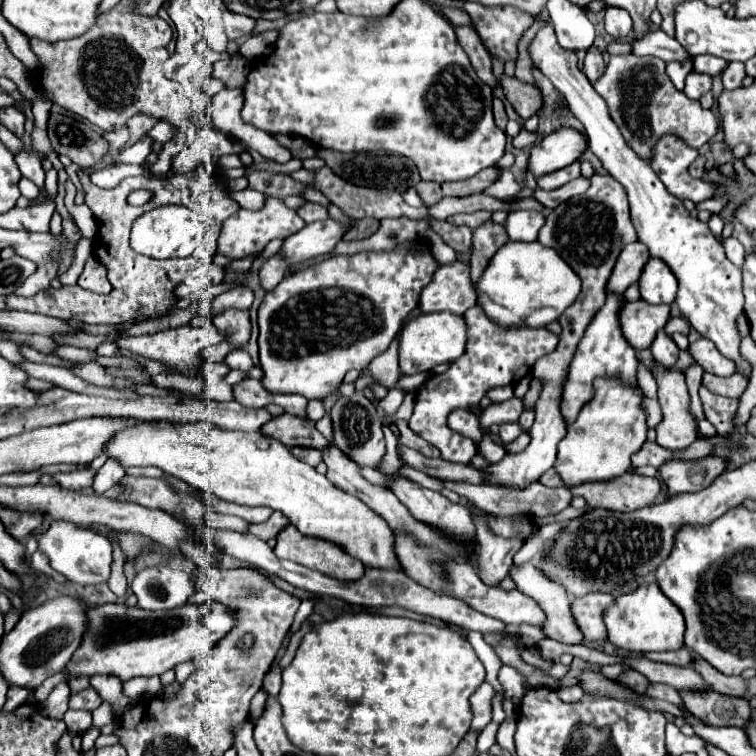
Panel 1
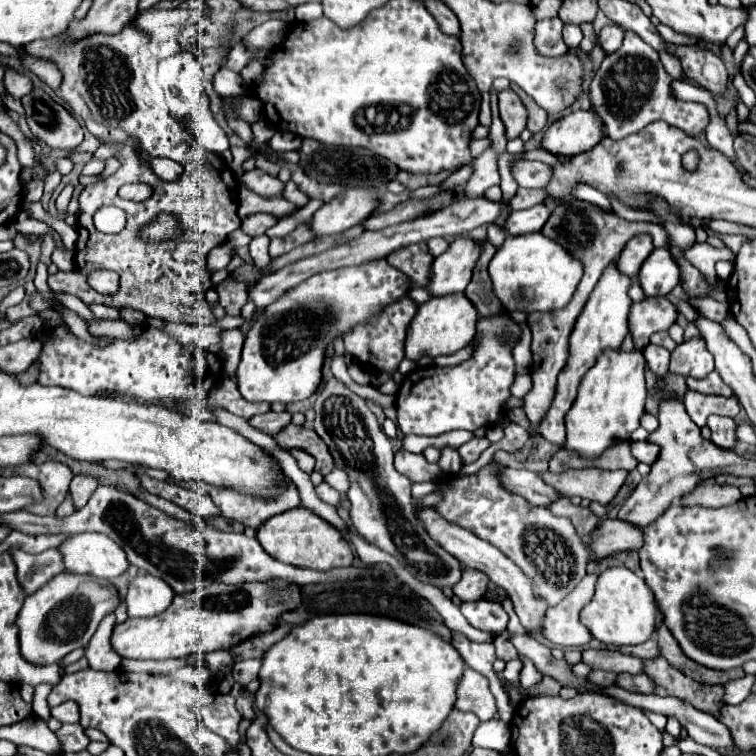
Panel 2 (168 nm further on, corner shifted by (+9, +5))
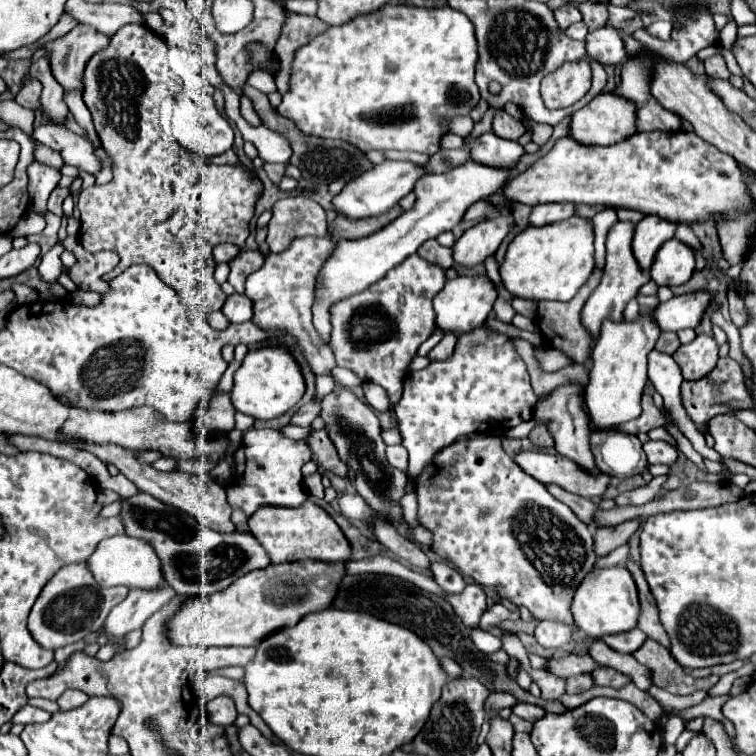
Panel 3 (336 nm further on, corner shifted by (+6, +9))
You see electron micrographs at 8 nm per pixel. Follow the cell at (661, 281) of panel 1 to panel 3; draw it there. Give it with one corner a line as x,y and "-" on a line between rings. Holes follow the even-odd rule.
671,238
655,254
651,266
651,280
657,286
681,286
695,270
695,256
689,246

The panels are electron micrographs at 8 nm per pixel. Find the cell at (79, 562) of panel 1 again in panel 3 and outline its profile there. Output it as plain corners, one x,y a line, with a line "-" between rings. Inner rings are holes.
117,534
111,538
105,538
97,544
97,550
87,558
87,566
93,574
93,578
101,586
117,586
123,584
127,588
153,588
163,584
161,580
161,568
157,562
157,556
153,554
153,548
147,542
141,542
137,538
129,538
125,534

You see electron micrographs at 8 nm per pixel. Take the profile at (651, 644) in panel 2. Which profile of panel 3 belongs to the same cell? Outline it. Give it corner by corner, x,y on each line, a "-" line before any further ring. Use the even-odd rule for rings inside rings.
639,628
629,632
629,634
615,634
615,636
609,636
609,638
603,638
603,642
609,648
623,652
623,654
633,654
635,650
639,650
645,644
645,640
647,640
647,636

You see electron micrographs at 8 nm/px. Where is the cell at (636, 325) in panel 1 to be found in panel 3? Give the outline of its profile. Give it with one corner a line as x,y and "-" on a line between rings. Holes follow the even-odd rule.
691,292
675,296
669,302
661,302
651,316
655,318
661,332
677,332
683,328
695,328
711,300
709,292

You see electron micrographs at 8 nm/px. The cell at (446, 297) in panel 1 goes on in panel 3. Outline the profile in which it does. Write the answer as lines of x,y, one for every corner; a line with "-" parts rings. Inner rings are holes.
501,216
495,220
483,220
469,230
463,232
463,236
453,246
453,262
473,268
477,264
483,264
487,256
495,254
501,240
513,226
513,216

